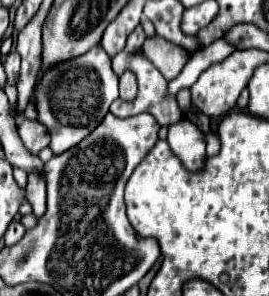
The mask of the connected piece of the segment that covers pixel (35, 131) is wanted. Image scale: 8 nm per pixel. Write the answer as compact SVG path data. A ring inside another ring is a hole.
M22 119L20 125L18 125L18 133L20 133L20 139L22 139L24 147L26 147L30 153L38 153L40 149L48 147L48 143L50 143L48 131L46 131L44 125L40 125L38 121Z

